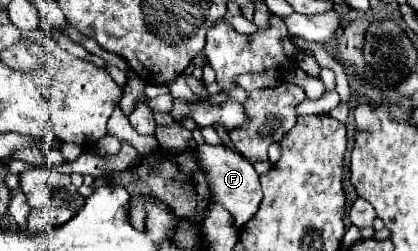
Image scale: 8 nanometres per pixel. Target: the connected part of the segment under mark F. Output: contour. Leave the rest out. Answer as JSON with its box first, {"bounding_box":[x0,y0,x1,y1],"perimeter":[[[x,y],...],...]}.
{"bounding_box":[199,144,263,228],"perimeter":[[[211,144],[199,146],[199,158],[203,158],[203,170],[207,170],[207,180],[211,182],[213,202],[229,210],[235,220],[235,226],[243,228],[259,210],[261,198],[263,198],[259,174],[255,172],[253,164],[249,164],[239,152],[225,148],[223,144],[221,146],[211,146]]]}

